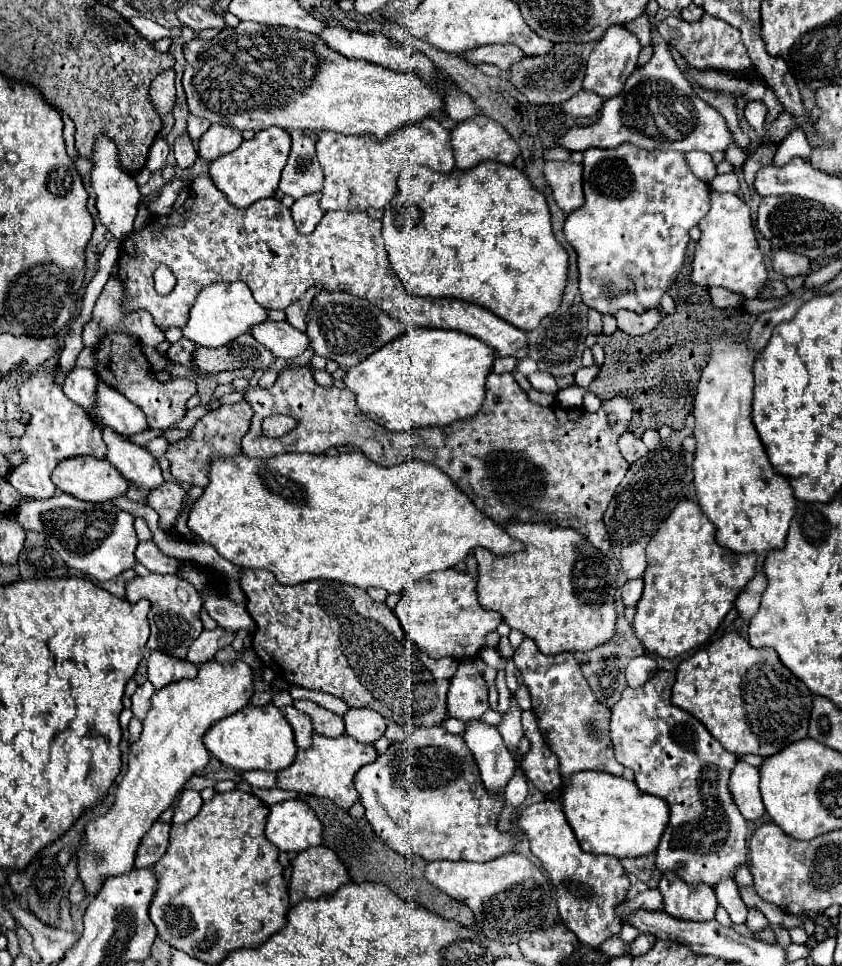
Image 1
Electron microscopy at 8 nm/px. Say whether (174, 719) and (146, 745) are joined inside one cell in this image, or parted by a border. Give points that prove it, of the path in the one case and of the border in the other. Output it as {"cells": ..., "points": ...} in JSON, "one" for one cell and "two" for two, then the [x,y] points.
{"cells":"one","points":[[150,742]]}

